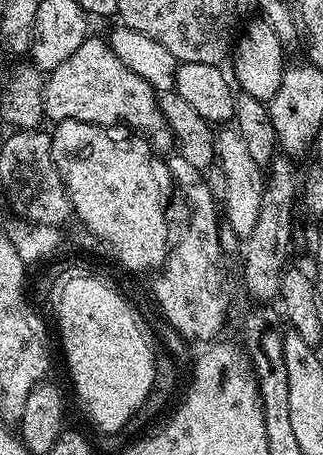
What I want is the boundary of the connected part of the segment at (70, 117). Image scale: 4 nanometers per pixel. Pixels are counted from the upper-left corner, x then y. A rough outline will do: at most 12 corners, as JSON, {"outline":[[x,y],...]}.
{"outline":[[88,36],[50,70],[55,123],[147,132],[170,154],[156,89],[104,38]]}

